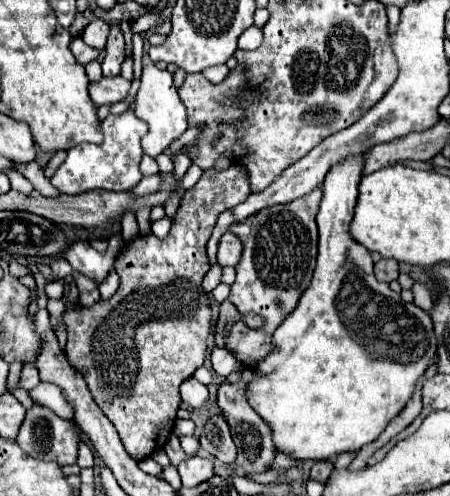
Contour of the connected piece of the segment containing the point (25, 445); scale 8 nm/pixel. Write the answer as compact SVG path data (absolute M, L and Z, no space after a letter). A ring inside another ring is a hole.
M32 405L26 411L26 419L20 427L20 433L16 437L18 445L36 459L44 459L44 461L54 461L60 467L62 465L74 465L78 459L78 445L84 441L82 431L76 427L74 421L66 421L62 417L56 417L56 413L52 413L52 409L44 409L40 405Z

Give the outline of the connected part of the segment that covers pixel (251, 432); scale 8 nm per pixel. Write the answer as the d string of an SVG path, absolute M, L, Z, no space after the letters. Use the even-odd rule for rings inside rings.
M224 381L218 389L218 399L216 399L220 413L226 417L228 425L230 425L230 433L232 439L238 447L238 459L236 459L236 473L238 475L250 475L250 473L262 473L268 469L268 465L272 463L272 459L276 457L276 447L272 441L272 433L270 427L262 421L262 417L250 407L246 393L244 393L244 381L238 383L228 383Z

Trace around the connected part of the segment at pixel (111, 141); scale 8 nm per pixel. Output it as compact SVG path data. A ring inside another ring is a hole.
M126 111L122 115L108 115L102 121L102 133L104 143L92 145L92 143L80 143L68 151L68 159L64 165L54 173L50 183L60 189L60 193L78 195L92 189L106 189L106 191L132 191L138 181L142 179L142 173L138 169L142 159L142 147L140 139L148 131L148 125L140 121L134 111Z

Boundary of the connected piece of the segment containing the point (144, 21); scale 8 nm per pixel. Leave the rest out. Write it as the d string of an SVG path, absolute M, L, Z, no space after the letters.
M148 13L148 15L140 17L140 19L136 19L132 23L132 33L146 33L146 31L150 31L150 27L152 27L152 23L156 23L156 19L158 19L158 15L154 15L154 13Z

